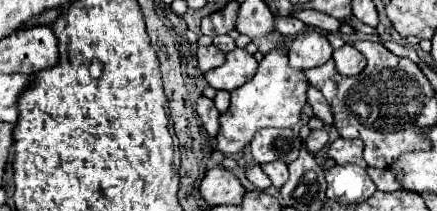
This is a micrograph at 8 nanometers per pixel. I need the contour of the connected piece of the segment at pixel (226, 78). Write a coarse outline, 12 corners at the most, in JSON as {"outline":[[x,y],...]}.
{"outline":[[245,49],[205,73],[217,91],[235,91],[257,71],[257,59]]}

